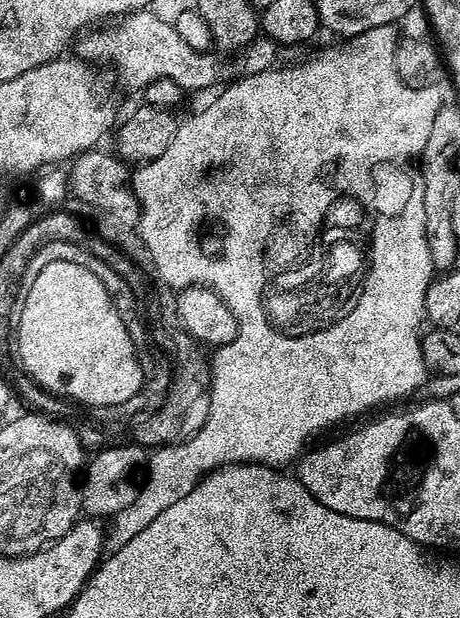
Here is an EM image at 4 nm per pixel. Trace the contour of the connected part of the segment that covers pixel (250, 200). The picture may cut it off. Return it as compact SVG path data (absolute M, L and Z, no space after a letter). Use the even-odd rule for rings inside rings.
M329 47L322 55L298 67L293 66L282 65L271 71L246 75L233 81L238 83L231 84L206 111L199 112L197 119L182 118L178 122L171 145L167 145L159 157L138 166L132 172L131 186L141 205L140 242L146 251L157 247L157 239L161 239L161 247L173 247L173 255L161 255L161 259L165 259L165 271L155 271L156 278L169 289L209 287L223 300L227 309L235 313L237 336L235 341L212 352L213 385L209 388L211 405L203 429L199 429L199 433L191 436L186 443L156 448L148 456L147 474L140 484L135 501L131 501L127 509L108 520L109 527L107 523L105 531L106 552L123 549L123 545L127 545L135 533L143 533L143 529L147 529L147 525L151 525L151 521L163 513L163 509L171 509L175 501L183 501L183 497L187 497L187 493L191 493L197 483L218 467L228 467L230 463L263 463L278 469L284 468L284 463L292 464L306 450L305 442L316 431L340 419L369 411L380 403L409 395L416 387L426 386L427 372L417 326L425 319L425 294L429 283L435 278L435 268L428 249L423 181L417 162L423 145L427 145L427 137L431 134L443 98L435 88L429 87L433 85L406 83L397 71L397 56L393 53L389 53L389 56L353 56L349 47ZM205 222L221 230L221 239L217 239L217 231L213 227L204 231Z

